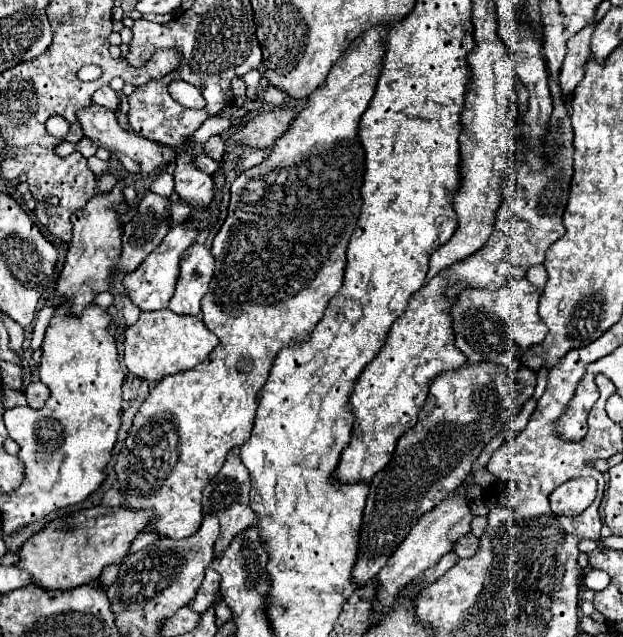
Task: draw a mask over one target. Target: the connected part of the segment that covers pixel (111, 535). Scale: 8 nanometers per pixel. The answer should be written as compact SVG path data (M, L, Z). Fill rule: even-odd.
M94 506L70 516L52 520L44 530L34 534L20 550L18 568L32 574L34 584L48 590L70 590L98 580L104 566L120 564L130 552L130 544L140 532L150 528L154 512L134 508Z

